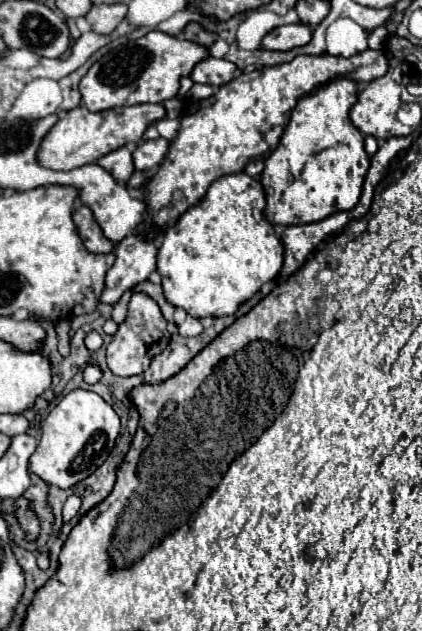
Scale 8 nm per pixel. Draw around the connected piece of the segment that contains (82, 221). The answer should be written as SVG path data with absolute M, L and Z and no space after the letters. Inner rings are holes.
M76 204L72 220L74 220L76 230L78 230L80 238L82 238L82 244L84 244L84 248L88 252L92 252L92 254L106 254L106 252L114 250L114 244L104 238L102 230L98 228L98 224L92 218L92 212L84 204Z

